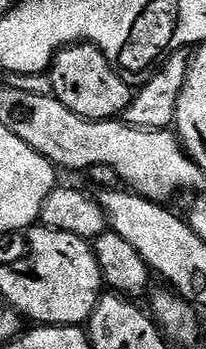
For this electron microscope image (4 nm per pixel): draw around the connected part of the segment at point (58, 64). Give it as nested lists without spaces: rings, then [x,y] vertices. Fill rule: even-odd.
[[[88,43],[67,45],[54,56],[47,70],[48,88],[67,111],[75,111],[83,119],[111,121],[120,118],[131,103],[135,89],[105,58],[103,51]],[[53,88],[53,89],[52,89]]]

